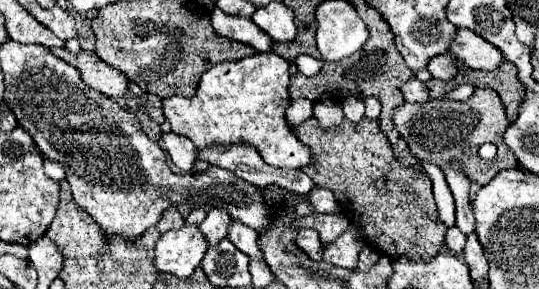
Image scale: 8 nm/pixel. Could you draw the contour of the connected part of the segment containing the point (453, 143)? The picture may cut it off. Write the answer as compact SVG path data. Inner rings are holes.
M476 88L474 94L466 102L450 102L450 100L428 100L422 104L404 102L392 114L392 122L398 134L406 140L410 154L420 162L432 162L444 168L450 162L460 162L464 174L478 182L480 186L488 184L494 174L500 170L516 168L516 156L508 150L504 142L504 130L508 128L508 118L498 94L490 88ZM484 142L492 142L498 148L494 160L486 162L478 156L478 148Z

